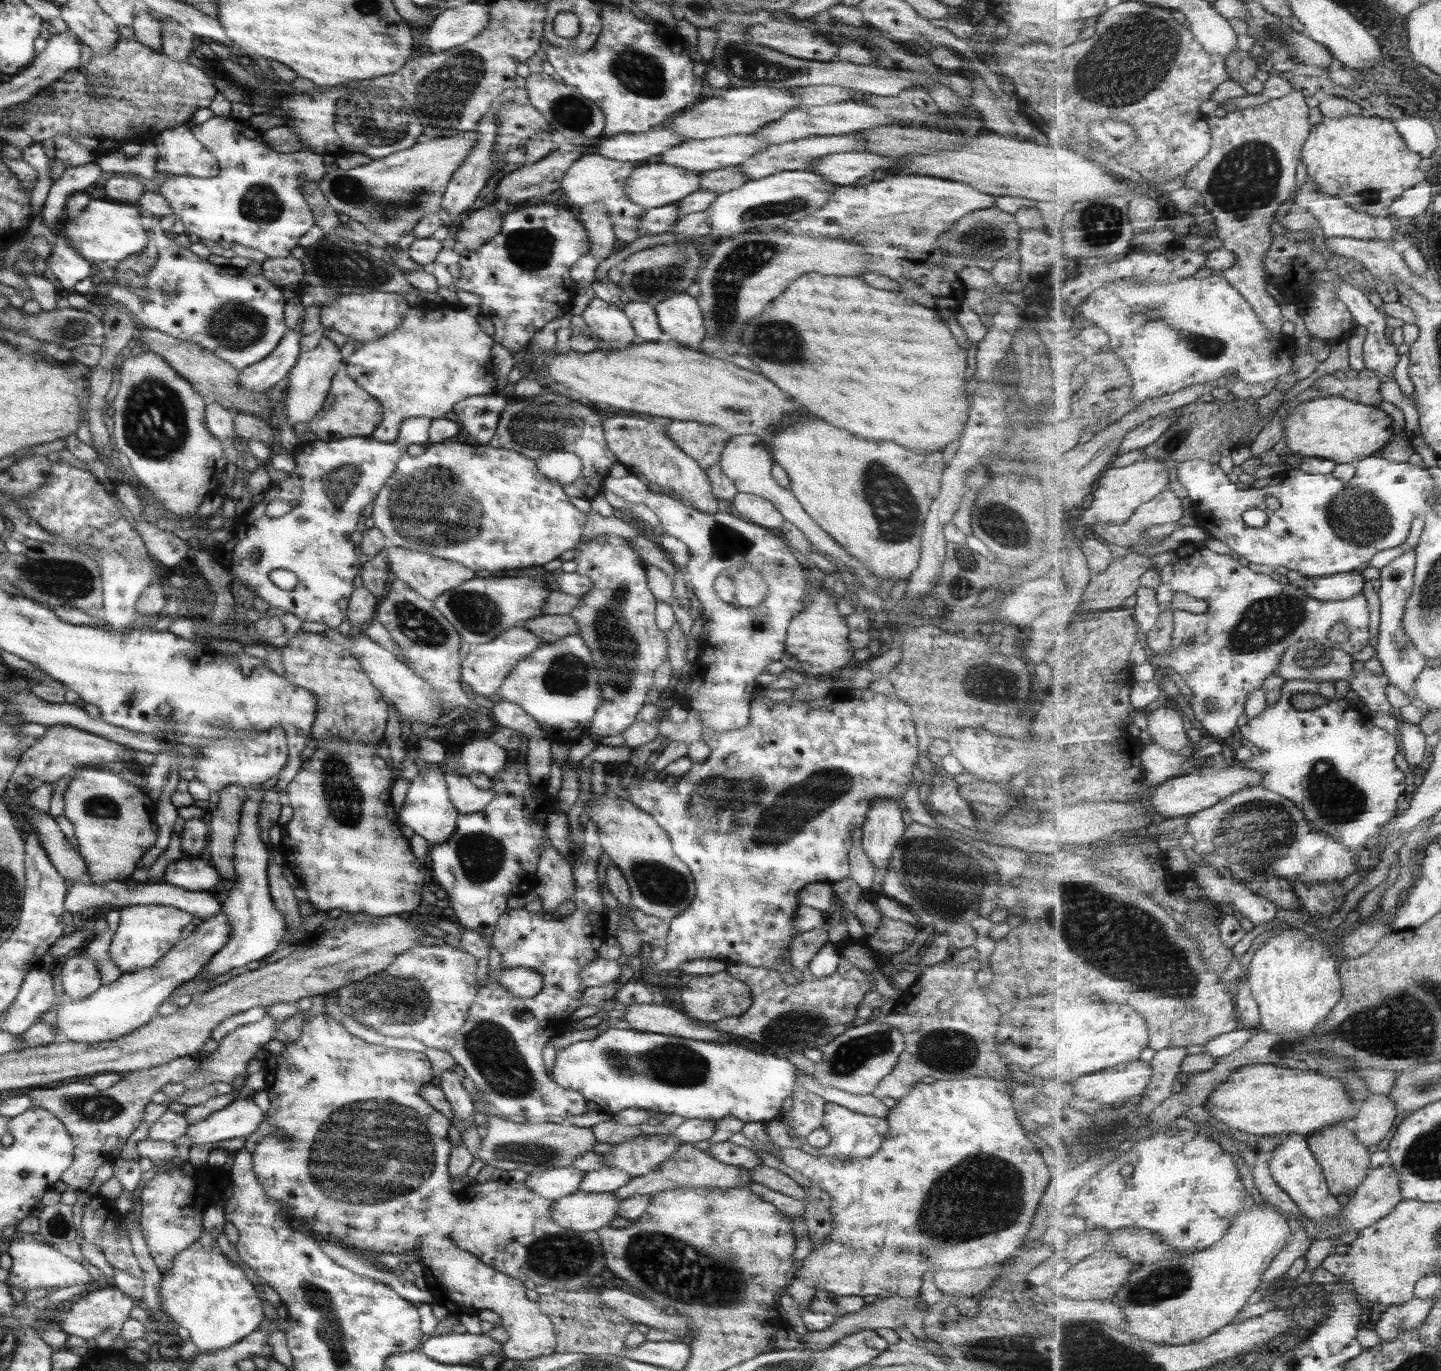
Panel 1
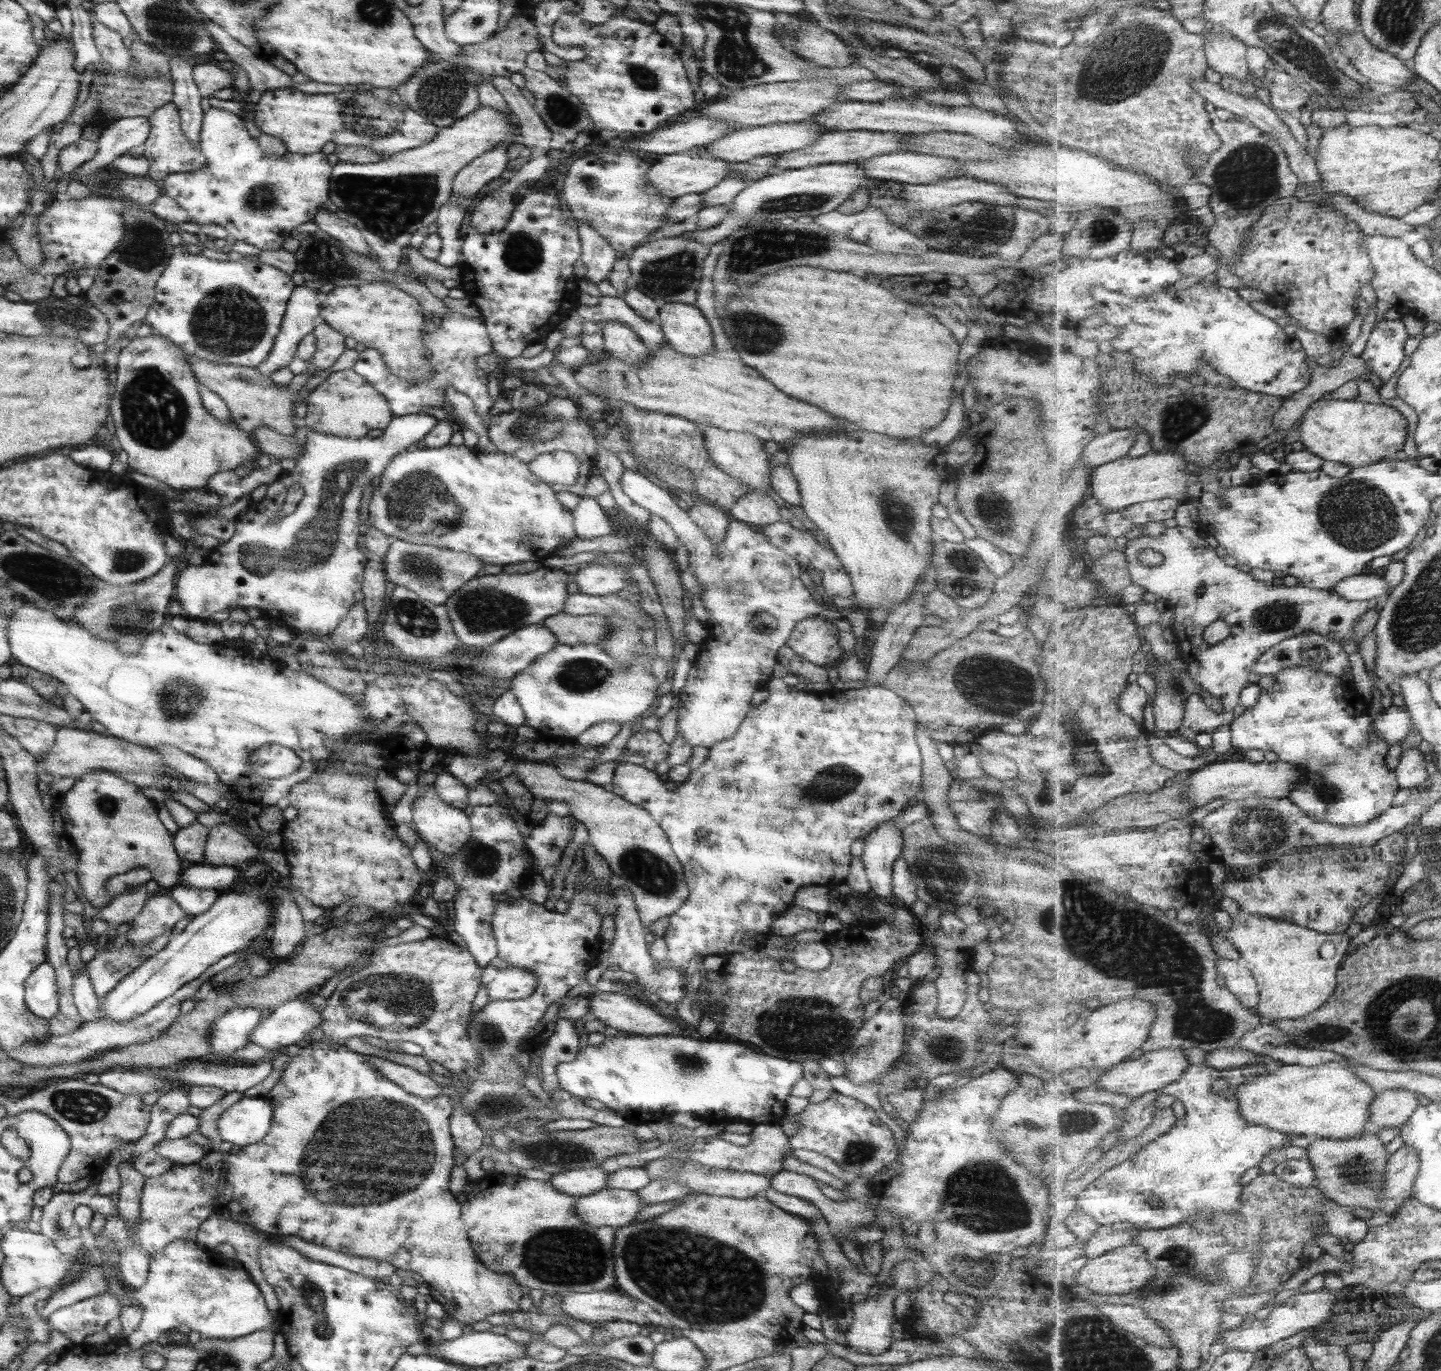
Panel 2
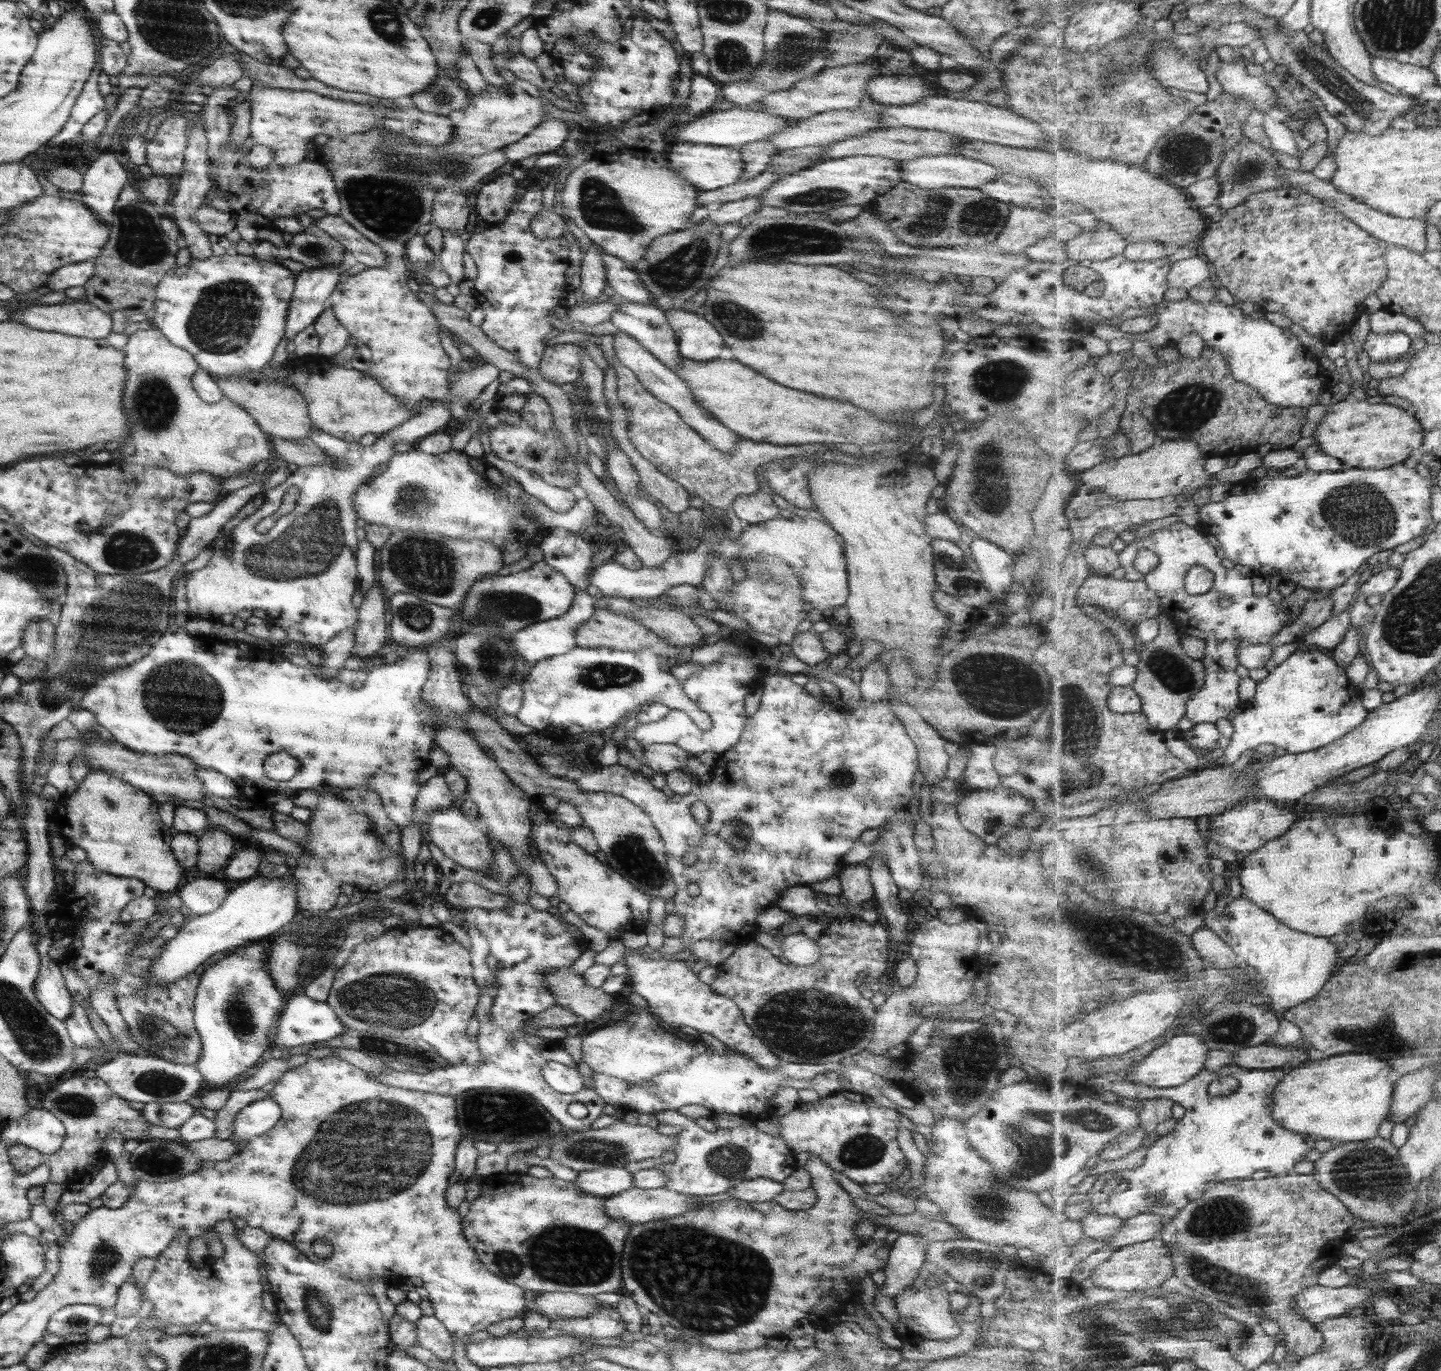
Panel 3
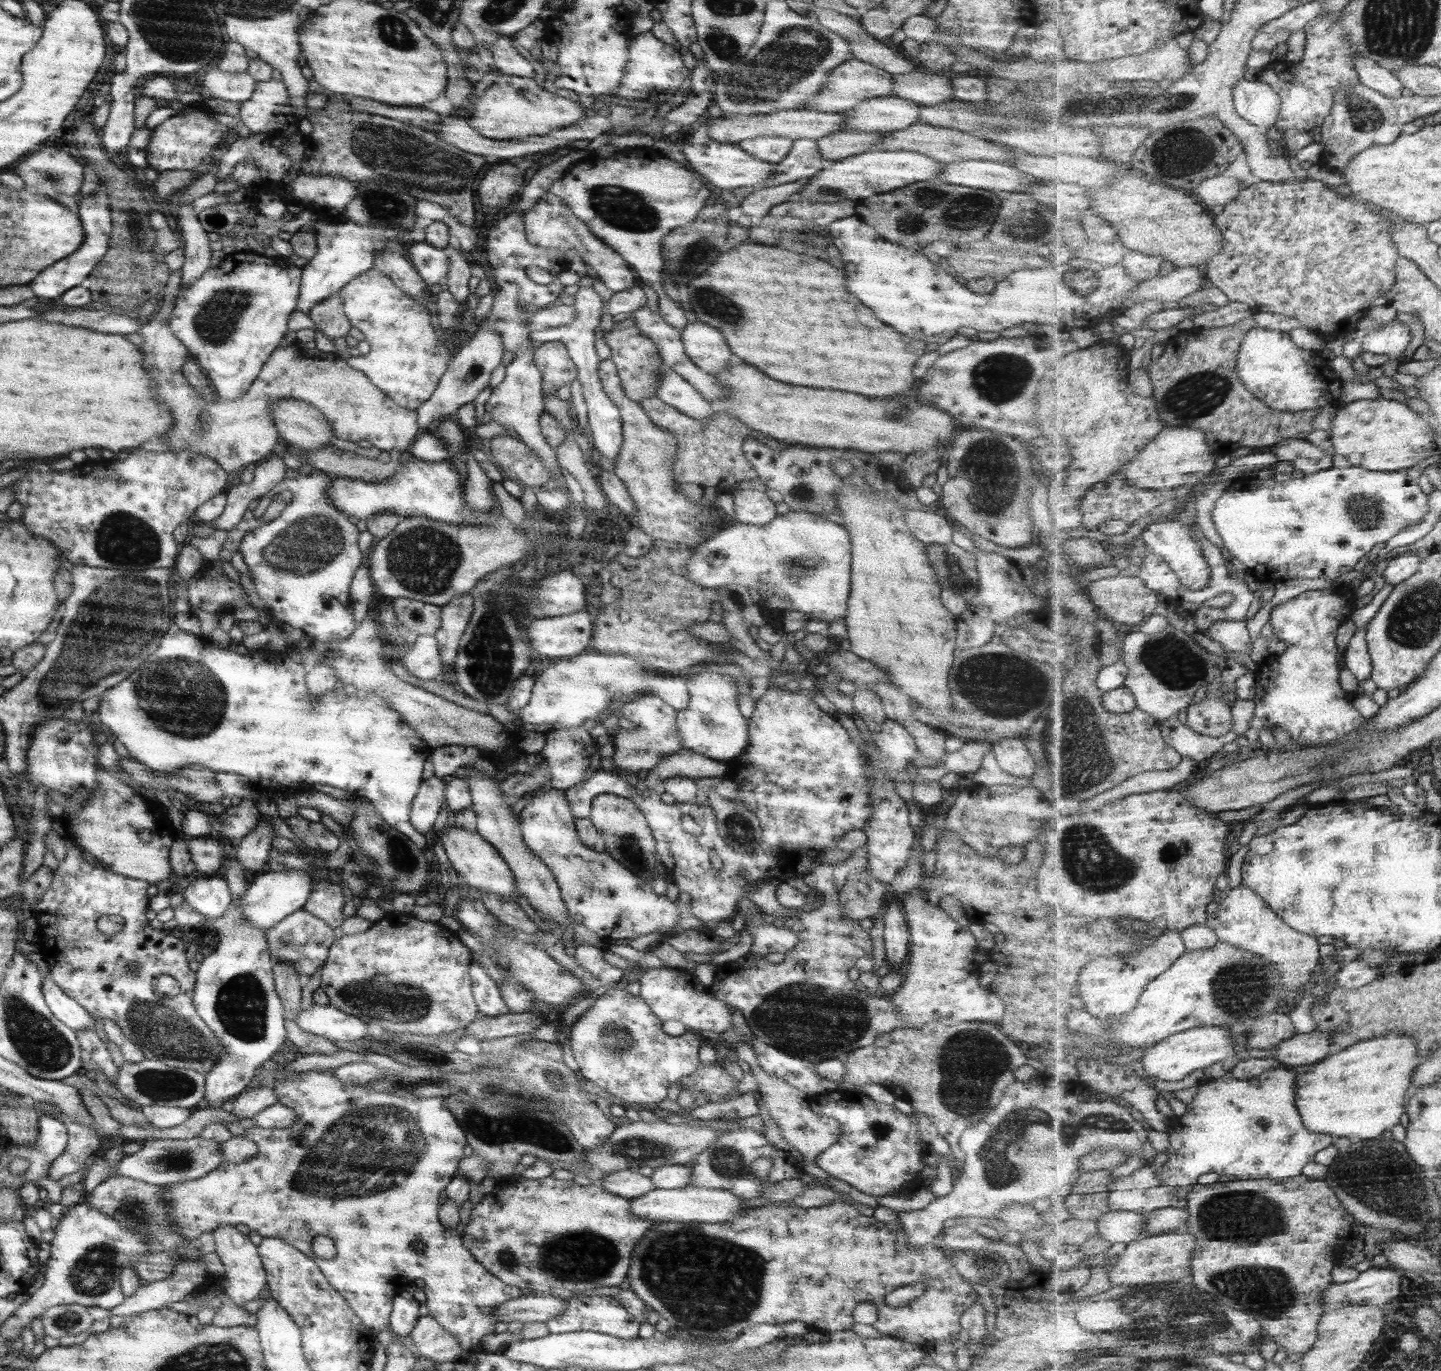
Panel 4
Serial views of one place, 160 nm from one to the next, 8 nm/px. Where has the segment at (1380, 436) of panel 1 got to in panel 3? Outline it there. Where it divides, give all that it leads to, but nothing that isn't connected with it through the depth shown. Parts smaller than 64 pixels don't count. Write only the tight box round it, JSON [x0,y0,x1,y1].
[1314,398,1424,470]

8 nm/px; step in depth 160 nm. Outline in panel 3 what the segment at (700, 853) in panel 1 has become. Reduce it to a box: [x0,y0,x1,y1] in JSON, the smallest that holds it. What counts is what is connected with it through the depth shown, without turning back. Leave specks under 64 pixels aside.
[574,673,918,947]

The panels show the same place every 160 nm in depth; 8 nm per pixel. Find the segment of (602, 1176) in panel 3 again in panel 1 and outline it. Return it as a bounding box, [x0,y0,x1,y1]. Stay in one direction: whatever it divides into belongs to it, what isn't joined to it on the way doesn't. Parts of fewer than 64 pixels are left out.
[523,1166,584,1200]

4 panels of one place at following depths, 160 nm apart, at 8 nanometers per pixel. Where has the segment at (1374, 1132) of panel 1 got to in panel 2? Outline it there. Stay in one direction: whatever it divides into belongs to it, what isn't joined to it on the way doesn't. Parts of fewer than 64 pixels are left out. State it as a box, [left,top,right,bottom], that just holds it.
[1370,1089,1424,1134]

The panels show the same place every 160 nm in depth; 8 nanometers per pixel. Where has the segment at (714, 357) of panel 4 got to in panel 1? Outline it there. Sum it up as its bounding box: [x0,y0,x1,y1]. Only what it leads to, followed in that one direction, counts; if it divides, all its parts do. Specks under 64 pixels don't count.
[654,293,704,347]

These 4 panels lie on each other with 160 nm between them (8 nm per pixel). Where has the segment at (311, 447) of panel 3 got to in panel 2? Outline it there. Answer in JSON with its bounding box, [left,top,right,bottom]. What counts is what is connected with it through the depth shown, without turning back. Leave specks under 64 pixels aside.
[251,427,304,461]

